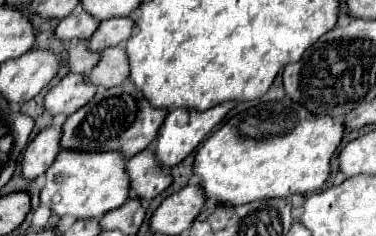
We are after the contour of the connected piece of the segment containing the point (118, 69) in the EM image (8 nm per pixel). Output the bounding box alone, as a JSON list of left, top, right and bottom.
[88,46,130,88]

